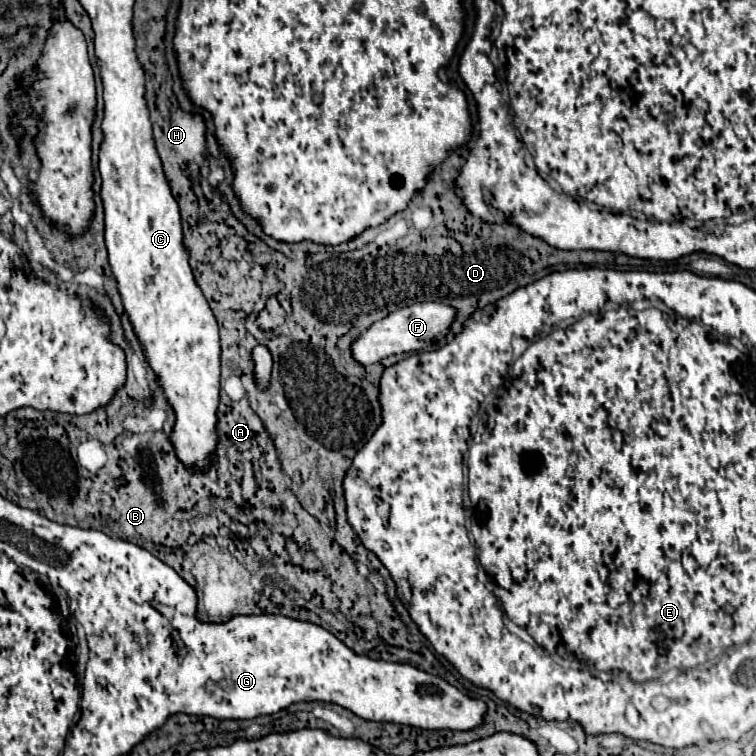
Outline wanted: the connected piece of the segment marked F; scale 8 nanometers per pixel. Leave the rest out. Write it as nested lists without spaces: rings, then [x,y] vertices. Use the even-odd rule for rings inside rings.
[[[421,302],[421,304],[401,308],[393,314],[389,314],[387,318],[375,322],[373,326],[369,326],[365,330],[365,334],[361,334],[361,338],[357,338],[357,342],[353,342],[353,346],[351,346],[353,360],[367,366],[367,364],[375,364],[393,354],[409,354],[409,352],[429,348],[445,338],[445,334],[449,332],[449,328],[453,324],[453,318],[455,318],[455,310],[451,306],[445,306],[439,302]]]

